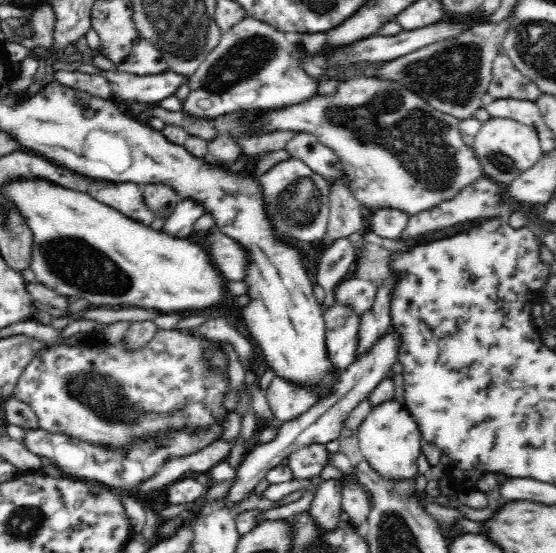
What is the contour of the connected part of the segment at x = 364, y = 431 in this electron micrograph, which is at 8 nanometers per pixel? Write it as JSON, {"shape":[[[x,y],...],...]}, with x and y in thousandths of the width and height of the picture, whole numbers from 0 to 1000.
{"shape":[[[712,722],[671,734],[665,749],[642,778],[646,810],[658,835],[676,857],[701,868],[745,866],[752,861],[752,825],[755,825],[757,785],[748,758],[737,750],[734,736]]]}

